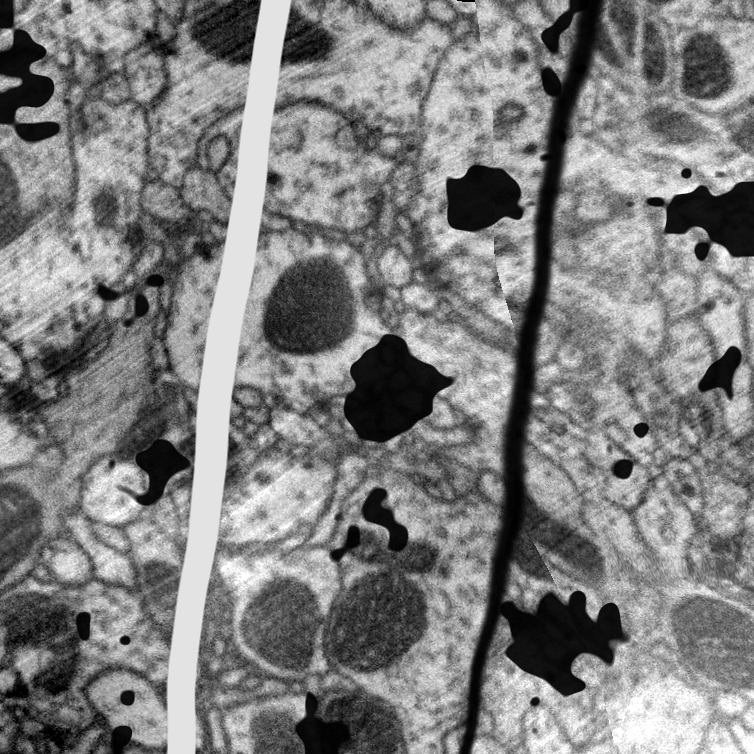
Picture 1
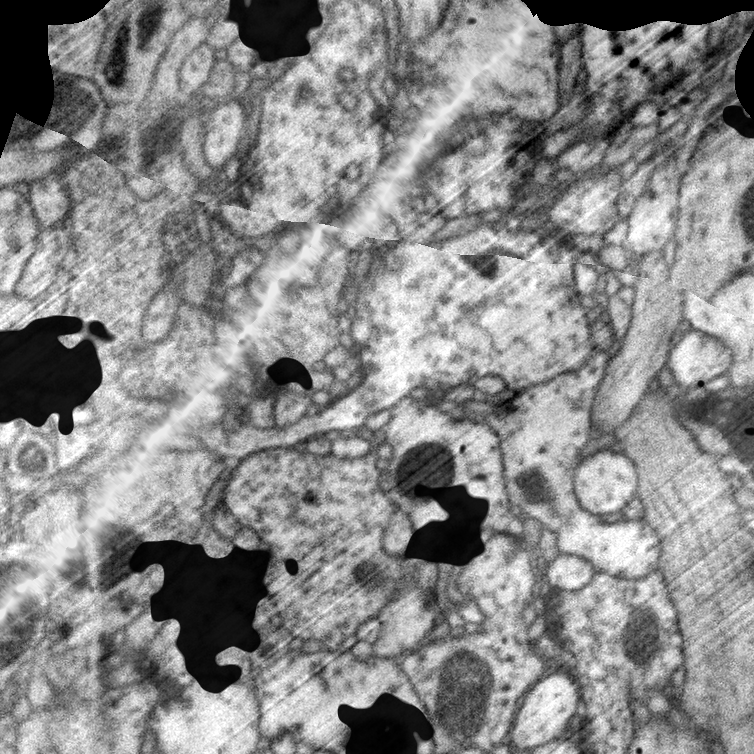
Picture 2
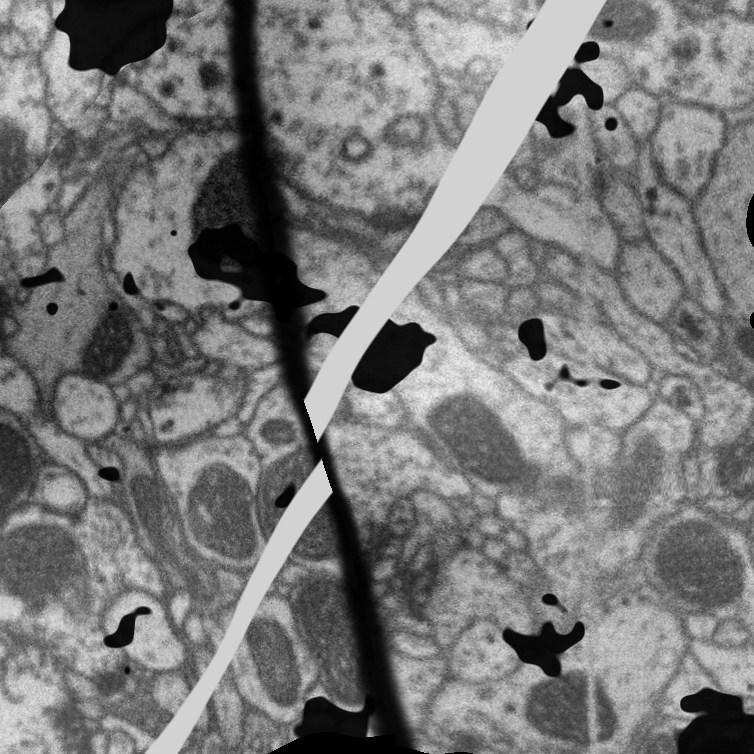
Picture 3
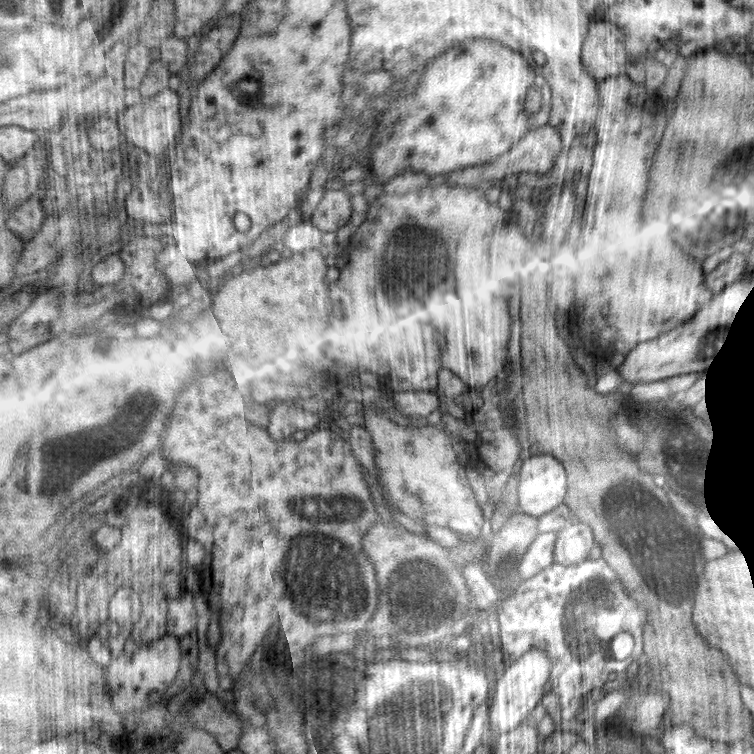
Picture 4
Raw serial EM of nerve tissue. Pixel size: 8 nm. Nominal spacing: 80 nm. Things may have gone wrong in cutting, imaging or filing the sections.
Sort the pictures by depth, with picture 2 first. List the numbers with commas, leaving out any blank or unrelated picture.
2, 4, 1, 3

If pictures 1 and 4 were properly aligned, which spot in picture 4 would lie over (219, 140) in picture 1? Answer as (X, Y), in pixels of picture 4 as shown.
(535, 89)

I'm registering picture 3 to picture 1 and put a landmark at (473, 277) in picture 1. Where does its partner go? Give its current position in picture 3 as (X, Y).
(320, 156)

